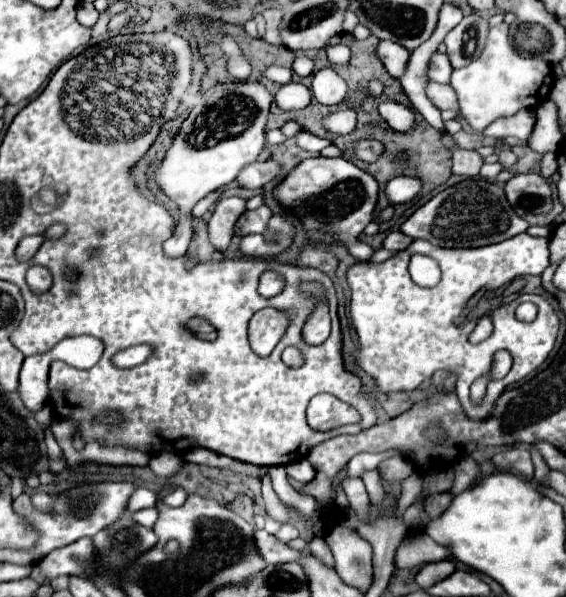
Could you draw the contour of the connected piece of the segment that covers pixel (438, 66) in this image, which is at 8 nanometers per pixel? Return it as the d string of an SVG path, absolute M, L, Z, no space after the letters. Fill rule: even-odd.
M436 53L430 61L430 71L428 71L428 77L434 81L434 83L444 83L448 85L450 83L450 73L452 73L452 65L448 61L446 55L442 53Z

